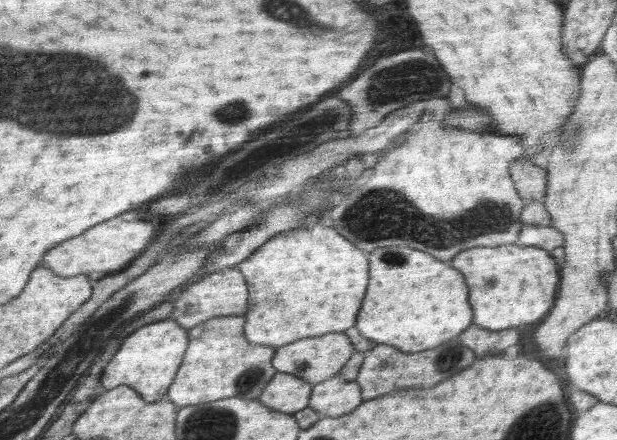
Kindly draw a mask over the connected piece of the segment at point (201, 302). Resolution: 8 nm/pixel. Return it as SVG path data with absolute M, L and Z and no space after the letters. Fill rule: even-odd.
M236 268L209 273L198 283L189 284L172 306L171 318L177 320L179 326L189 331L192 327L209 321L209 319L244 315L249 309L248 286L245 277Z

